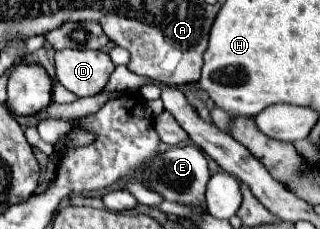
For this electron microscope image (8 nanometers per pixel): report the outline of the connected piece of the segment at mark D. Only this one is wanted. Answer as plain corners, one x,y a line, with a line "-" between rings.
61,49
55,53
55,69
63,87
77,97
89,97
105,89
115,65
105,51

